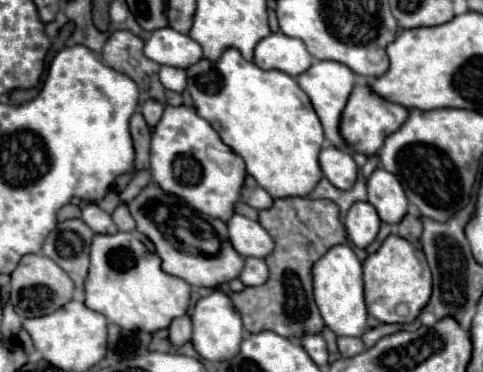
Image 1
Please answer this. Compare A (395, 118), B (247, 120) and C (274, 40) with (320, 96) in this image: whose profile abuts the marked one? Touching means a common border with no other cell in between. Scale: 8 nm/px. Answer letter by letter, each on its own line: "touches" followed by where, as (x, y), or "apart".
A: touches (341, 118)
B: touches (313, 108)
C: touches (306, 69)

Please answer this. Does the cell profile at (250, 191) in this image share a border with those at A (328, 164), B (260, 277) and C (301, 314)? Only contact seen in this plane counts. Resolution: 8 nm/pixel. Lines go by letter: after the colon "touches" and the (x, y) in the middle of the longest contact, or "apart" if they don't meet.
A: apart
B: apart
C: touches (268, 207)

